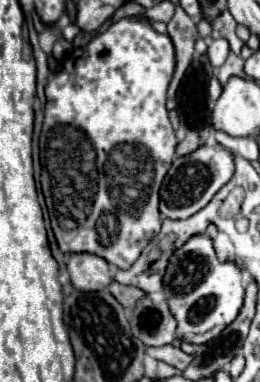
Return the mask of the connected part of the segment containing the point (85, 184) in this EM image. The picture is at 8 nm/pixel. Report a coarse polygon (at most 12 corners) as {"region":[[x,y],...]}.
{"region":[[121,19],[45,85],[65,253],[131,267],[161,229],[175,47]]}

